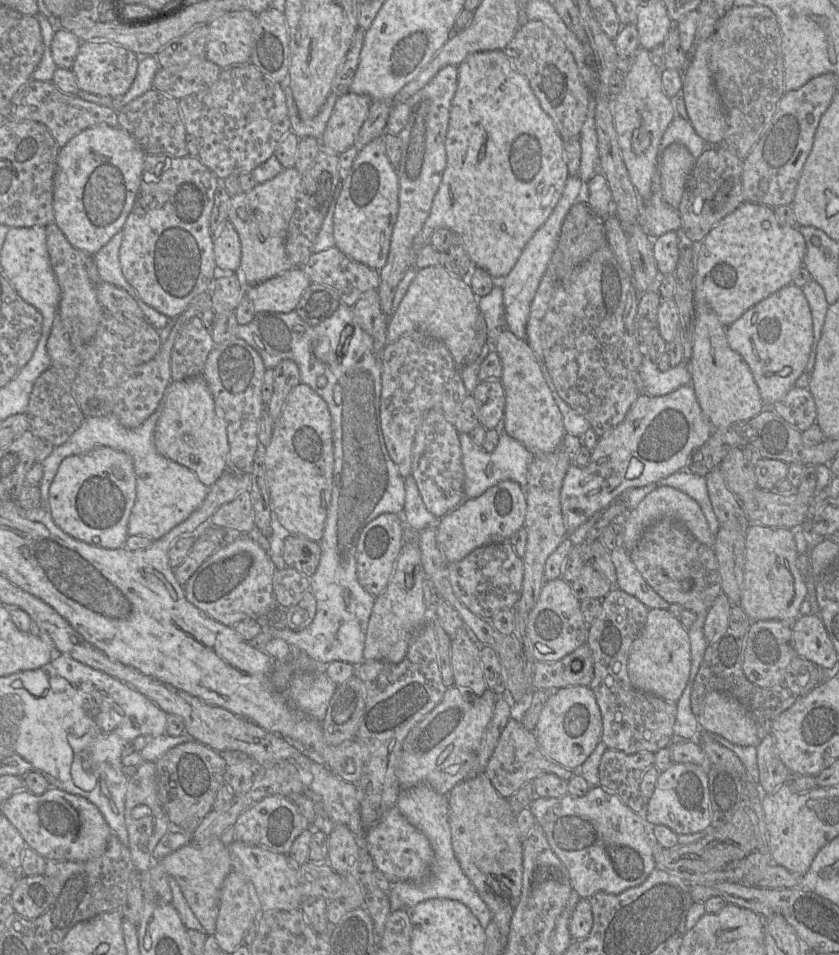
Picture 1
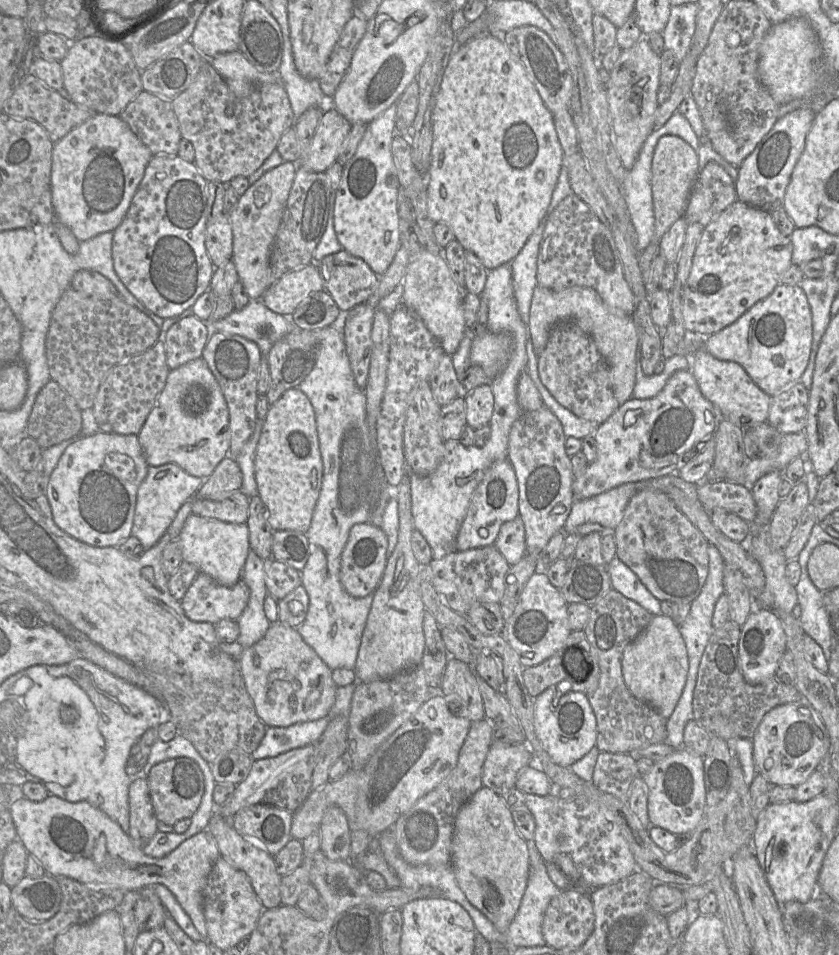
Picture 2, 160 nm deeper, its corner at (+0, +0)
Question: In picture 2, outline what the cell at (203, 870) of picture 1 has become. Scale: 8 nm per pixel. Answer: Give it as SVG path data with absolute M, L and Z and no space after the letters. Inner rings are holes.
M48 794L44 800L36 802L21 796L8 806L8 811L15 826L17 839L49 875L67 876L86 885L111 885L123 891L139 891L154 884L163 884L174 894L200 935L207 939L203 911L204 889L214 863L221 856L216 840L208 830L191 836L167 856L153 858L137 847L116 821L88 801L68 802Z

